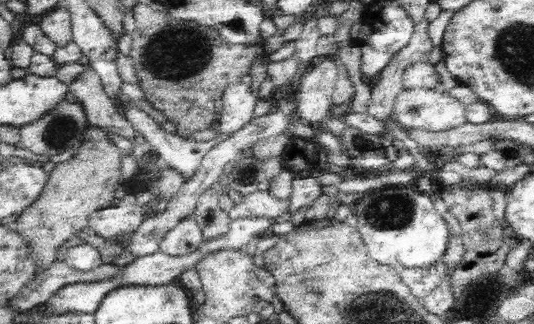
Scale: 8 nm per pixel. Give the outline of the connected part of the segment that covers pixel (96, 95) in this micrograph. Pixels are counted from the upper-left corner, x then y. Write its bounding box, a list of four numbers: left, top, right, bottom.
[67,65,136,141]

